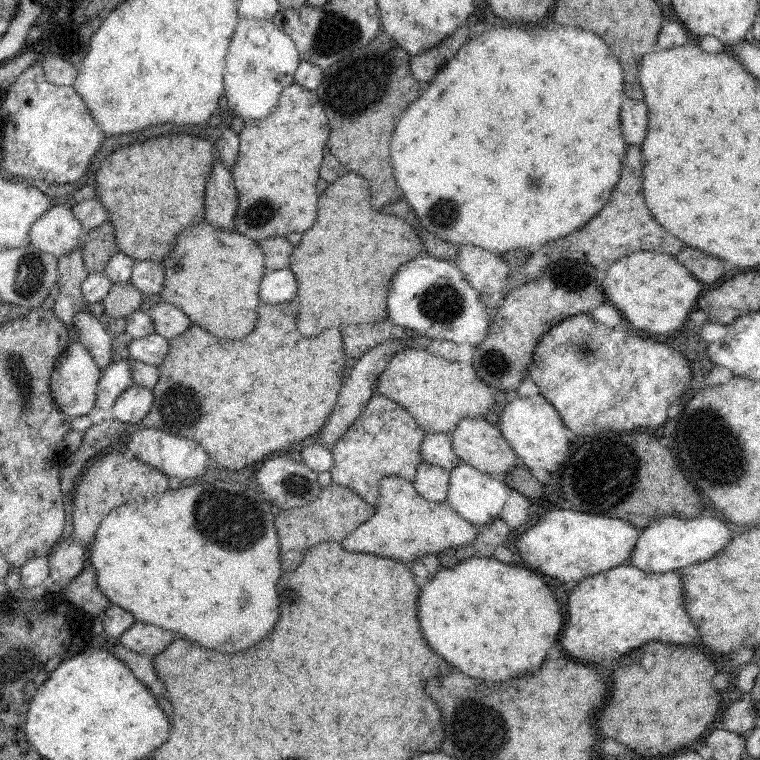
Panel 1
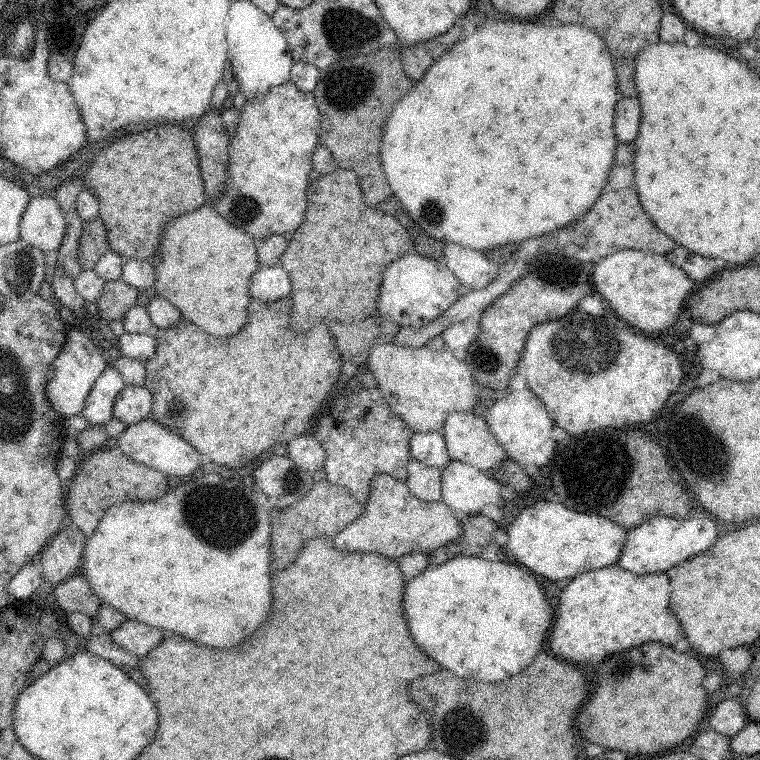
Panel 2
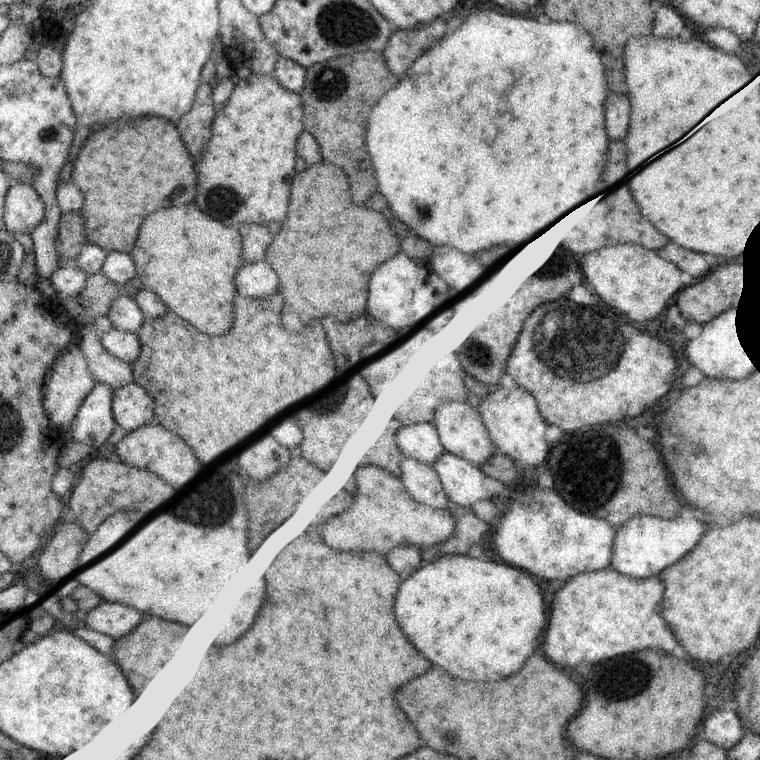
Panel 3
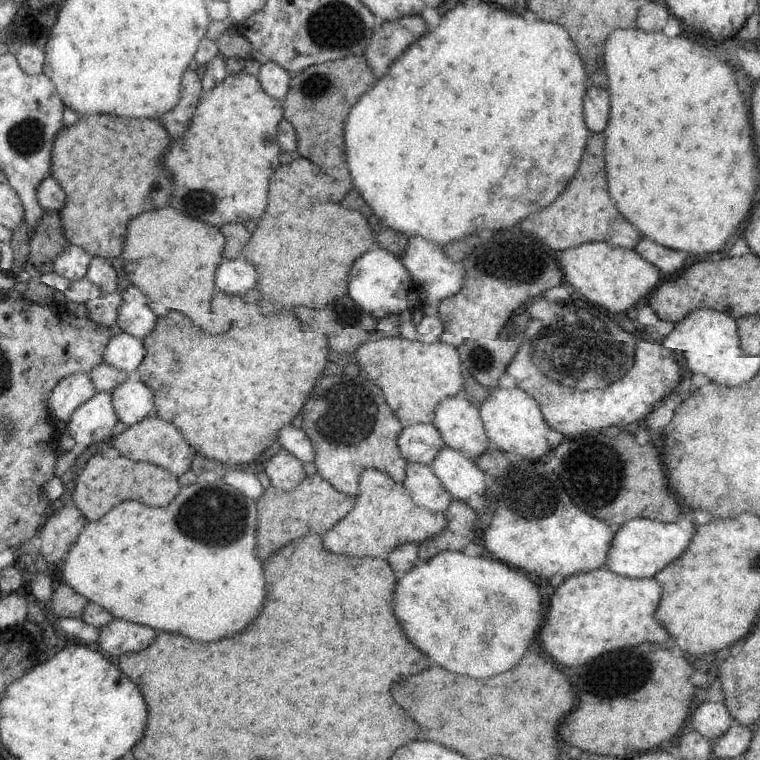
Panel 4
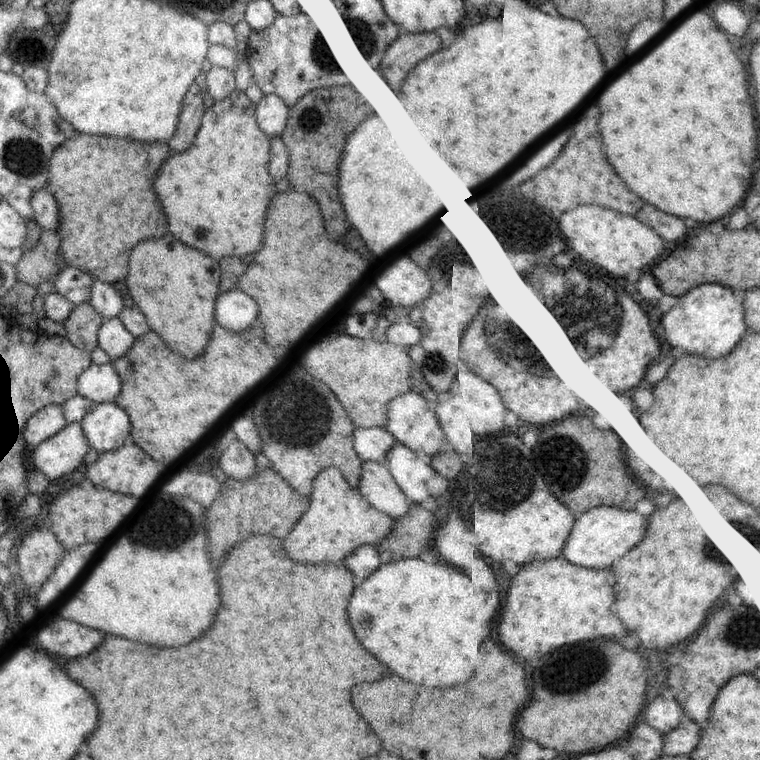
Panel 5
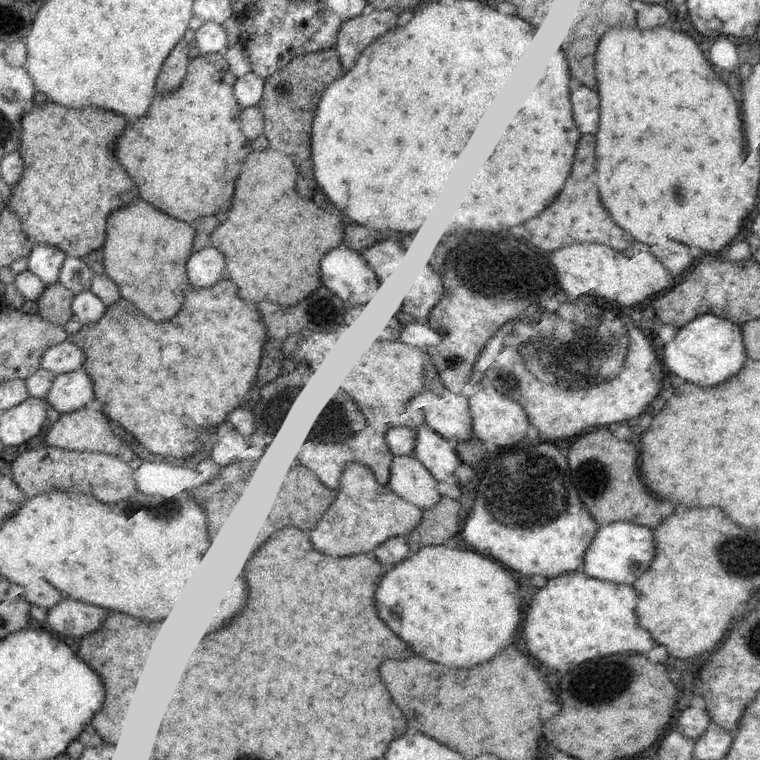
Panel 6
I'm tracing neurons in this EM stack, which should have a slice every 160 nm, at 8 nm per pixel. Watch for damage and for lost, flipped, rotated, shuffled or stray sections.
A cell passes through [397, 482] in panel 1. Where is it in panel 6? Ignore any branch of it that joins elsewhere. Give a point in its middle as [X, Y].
[368, 513]

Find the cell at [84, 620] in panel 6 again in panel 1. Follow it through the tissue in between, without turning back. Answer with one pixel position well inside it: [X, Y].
[149, 640]

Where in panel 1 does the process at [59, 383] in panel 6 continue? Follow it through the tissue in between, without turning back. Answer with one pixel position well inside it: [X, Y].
[137, 402]

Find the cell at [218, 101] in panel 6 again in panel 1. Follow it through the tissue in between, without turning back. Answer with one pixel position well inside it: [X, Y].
[277, 176]

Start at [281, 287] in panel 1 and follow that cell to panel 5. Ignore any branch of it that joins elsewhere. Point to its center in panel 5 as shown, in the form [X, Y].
[236, 310]

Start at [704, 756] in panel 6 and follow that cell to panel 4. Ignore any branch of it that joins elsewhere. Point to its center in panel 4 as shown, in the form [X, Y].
[733, 745]

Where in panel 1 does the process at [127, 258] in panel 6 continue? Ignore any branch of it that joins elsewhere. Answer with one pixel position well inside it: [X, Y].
[216, 275]

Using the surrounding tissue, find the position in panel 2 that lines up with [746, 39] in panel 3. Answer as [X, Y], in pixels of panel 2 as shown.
[749, 40]

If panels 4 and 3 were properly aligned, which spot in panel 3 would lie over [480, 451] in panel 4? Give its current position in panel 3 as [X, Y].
[471, 450]

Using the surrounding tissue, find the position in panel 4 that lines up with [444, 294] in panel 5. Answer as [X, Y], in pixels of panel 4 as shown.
[459, 285]

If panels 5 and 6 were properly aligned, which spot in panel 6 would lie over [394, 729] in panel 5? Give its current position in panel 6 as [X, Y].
[433, 714]

